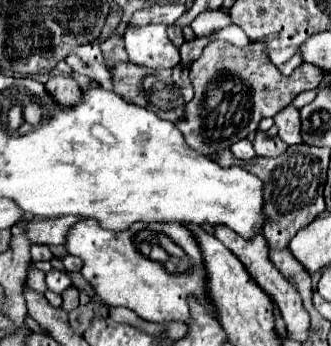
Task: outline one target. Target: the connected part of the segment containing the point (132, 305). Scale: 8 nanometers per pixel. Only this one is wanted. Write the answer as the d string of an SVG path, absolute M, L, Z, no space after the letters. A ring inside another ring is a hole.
M82 219L78 223L74 223L68 233L66 233L66 243L64 243L66 251L70 255L76 255L84 261L82 265L82 277L94 287L94 291L98 293L98 297L108 305L108 307L128 307L134 313L138 313L142 319L146 321L186 321L188 317L188 305L186 305L186 297L194 295L198 297L212 313L212 305L206 303L206 275L202 269L202 259L200 259L200 251L196 247L194 237L190 235L188 229L184 229L182 225L166 225L166 223L138 223L132 225L130 229L124 231L108 231L102 229L94 219ZM140 229L152 229L156 233L164 233L168 235L178 247L184 249L184 253L190 257L192 267L186 273L168 273L160 263L154 263L152 259L140 255L140 251L134 247L134 233L138 233Z

